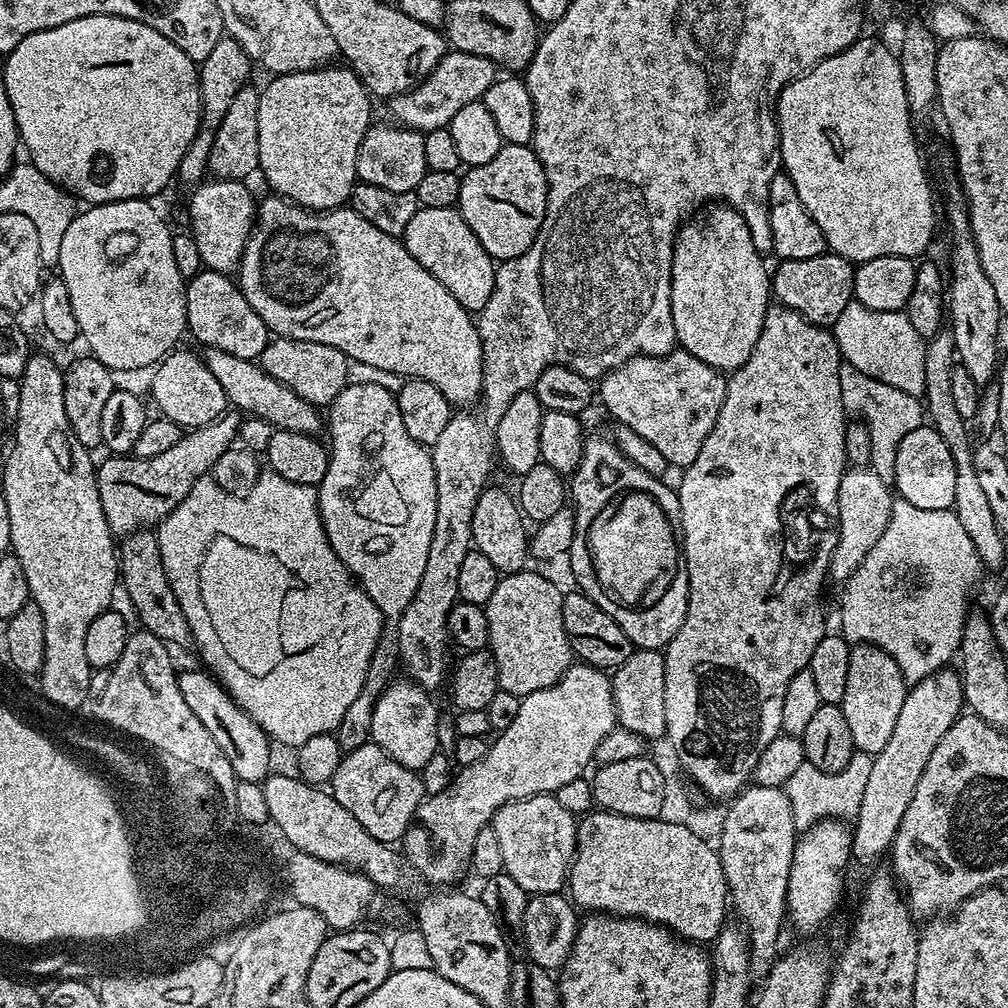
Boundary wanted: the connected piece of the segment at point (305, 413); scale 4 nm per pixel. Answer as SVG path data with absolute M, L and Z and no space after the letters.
M205 347L203 351L202 359L205 366L210 370L210 374L214 374L214 378L218 378L218 382L222 382L222 390L233 409L262 418L270 422L276 430L285 428L307 436L316 436L319 428L321 431L322 416L321 413L320 416L316 413L319 412L317 405L298 398L294 390L270 378L256 360L234 358L234 354L226 354L224 350L217 348Z

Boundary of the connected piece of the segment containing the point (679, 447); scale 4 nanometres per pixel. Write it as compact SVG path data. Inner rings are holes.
M673 350L664 356L633 356L632 359L625 360L623 364L619 364L616 368L605 372L598 381L598 400L605 413L609 417L613 416L611 419L615 423L630 426L630 430L634 430L634 434L642 434L642 438L646 438L646 442L650 442L650 446L655 446L662 453L662 458L668 460L669 465L676 467L677 464L677 469L683 470L690 466L690 462L694 462L694 458L698 458L698 450L702 450L702 442L706 442L710 430L714 430L714 422L718 418L718 410L722 410L722 402L726 398L727 385L728 381L725 373L706 366L706 362L702 362L702 358L694 358L694 354L683 350Z

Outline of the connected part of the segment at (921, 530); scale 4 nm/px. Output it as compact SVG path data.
M899 498L893 499L890 522L886 522L886 530L882 530L882 538L878 538L878 542L874 542L874 546L864 555L864 559L856 565L852 575L848 577L843 585L842 593L844 592L844 597L840 600L840 624L844 627L842 629L843 635L849 641L874 644L877 648L886 650L886 654L890 654L890 658L894 658L894 662L898 662L905 681L925 680L927 676L932 676L935 672L939 672L941 668L945 667L952 655L953 659L959 653L960 639L964 633L964 618L970 611L970 605L968 605L967 600L968 587L979 578L980 572L982 573L982 565L978 550L974 546L974 542L970 542L970 534L966 534L966 530L962 527L962 522L958 522L955 511L918 510L918 506L910 506L910 502Z

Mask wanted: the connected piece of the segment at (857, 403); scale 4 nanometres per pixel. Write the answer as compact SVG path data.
M841 363L840 385L844 395L845 409L860 408L862 423L870 434L870 467L880 475L880 479L888 482L894 474L894 462L898 454L898 446L910 430L918 430L925 423L926 408L917 397L906 394L894 386L886 386L886 382L878 382L866 374L862 374L854 366Z

